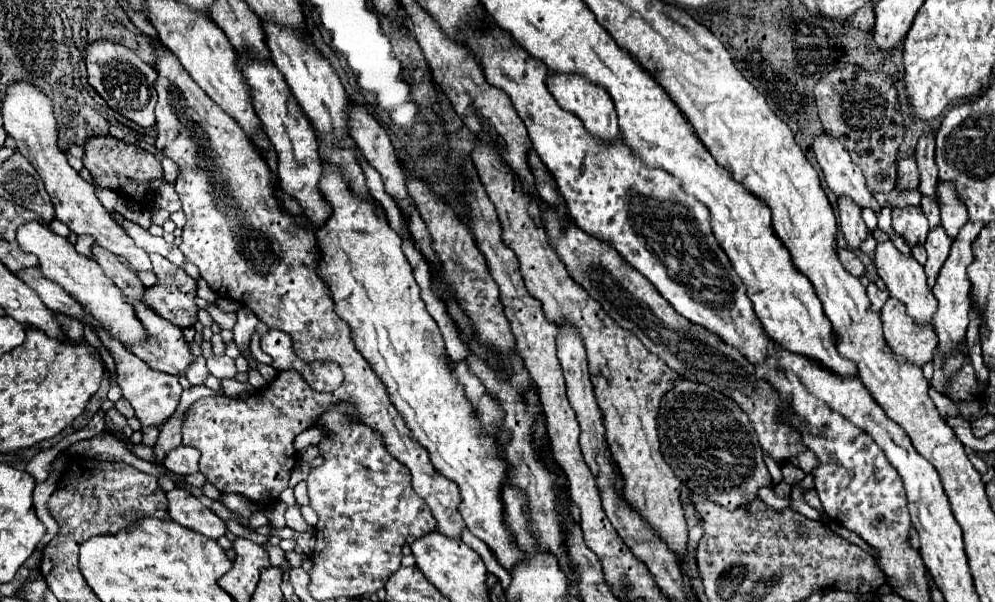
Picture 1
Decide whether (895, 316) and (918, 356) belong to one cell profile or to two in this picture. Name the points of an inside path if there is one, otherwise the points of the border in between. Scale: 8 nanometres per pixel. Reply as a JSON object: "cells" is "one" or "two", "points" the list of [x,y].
{"cells":"one","points":[[906,338]]}

